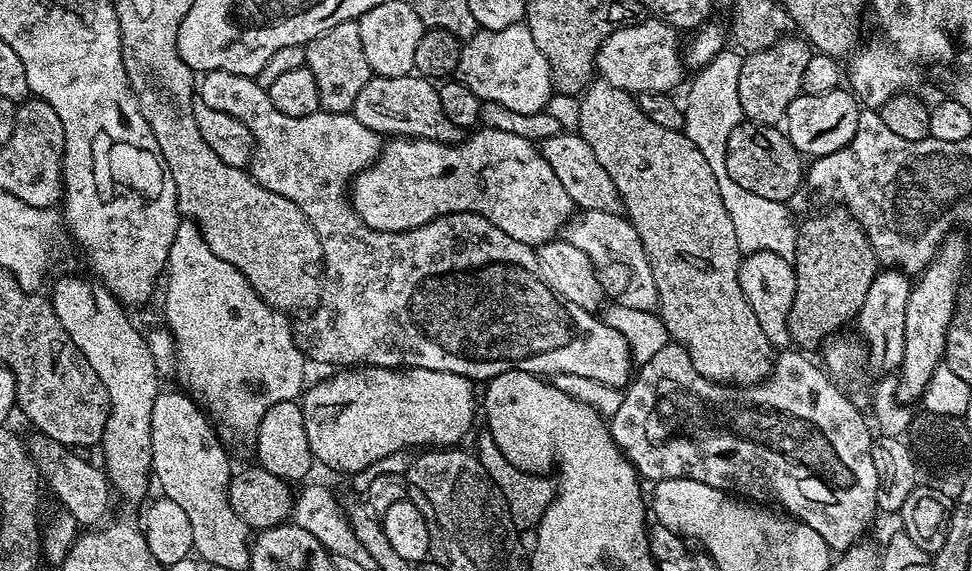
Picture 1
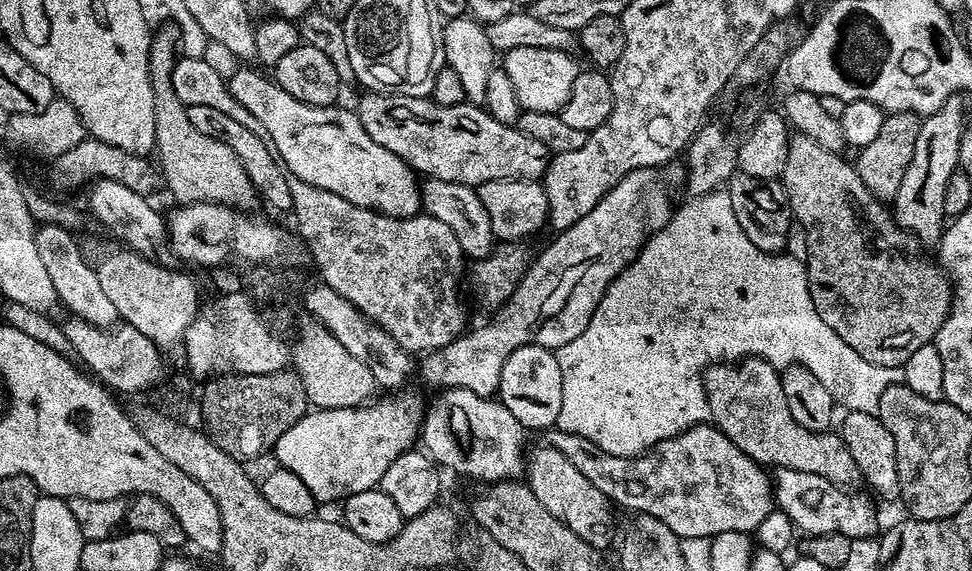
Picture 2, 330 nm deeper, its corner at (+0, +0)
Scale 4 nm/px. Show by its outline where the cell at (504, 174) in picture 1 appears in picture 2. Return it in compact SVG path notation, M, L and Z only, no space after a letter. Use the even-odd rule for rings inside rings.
M240 66L233 76L227 77L228 89L262 126L266 126L266 134L274 149L279 162L291 175L297 176L302 182L310 186L318 186L322 190L330 190L330 194L338 194L338 198L346 198L346 202L354 202L354 206L369 208L387 216L414 216L421 211L421 185L418 183L417 173L398 154L390 154L386 146L378 146L370 134L366 134L366 126L356 117L351 107L341 106L309 106L306 102L298 102L282 86L278 86L275 79L255 72L252 66Z

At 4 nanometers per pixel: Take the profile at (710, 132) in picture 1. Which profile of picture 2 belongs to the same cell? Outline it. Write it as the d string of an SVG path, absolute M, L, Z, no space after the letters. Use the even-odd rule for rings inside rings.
M717 190L707 192L705 196L692 198L689 204L684 204L673 211L672 217L666 222L662 230L648 237L644 247L628 267L623 268L619 274L610 282L610 286L604 292L604 296L598 302L586 330L574 338L574 342L566 342L566 346L555 349L558 358L558 370L562 370L562 410L558 410L556 424L559 431L578 434L591 442L593 449L599 450L605 456L626 456L635 458L652 448L655 444L660 444L663 440L668 440L671 436L677 436L679 432L694 427L696 424L705 423L709 419L708 415L708 392L704 388L704 370L709 364L719 364L721 362L739 362L749 356L756 356L760 360L772 365L777 370L783 370L792 364L800 364L826 390L832 395L833 401L840 400L845 405L845 409L853 412L874 412L878 410L878 398L882 398L882 390L886 386L901 383L902 372L900 368L887 368L866 362L826 322L822 322L822 314L814 310L814 298L810 298L810 286L808 285L808 269L803 259L795 260L789 254L773 254L758 250L750 238L746 238L746 230L738 226L738 218L734 218L734 210L730 206L730 194L727 190Z

